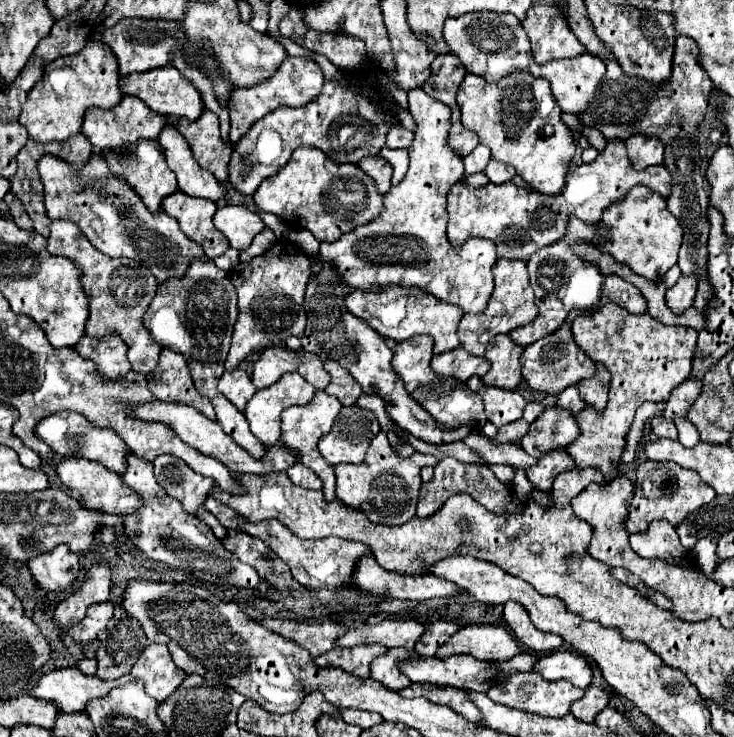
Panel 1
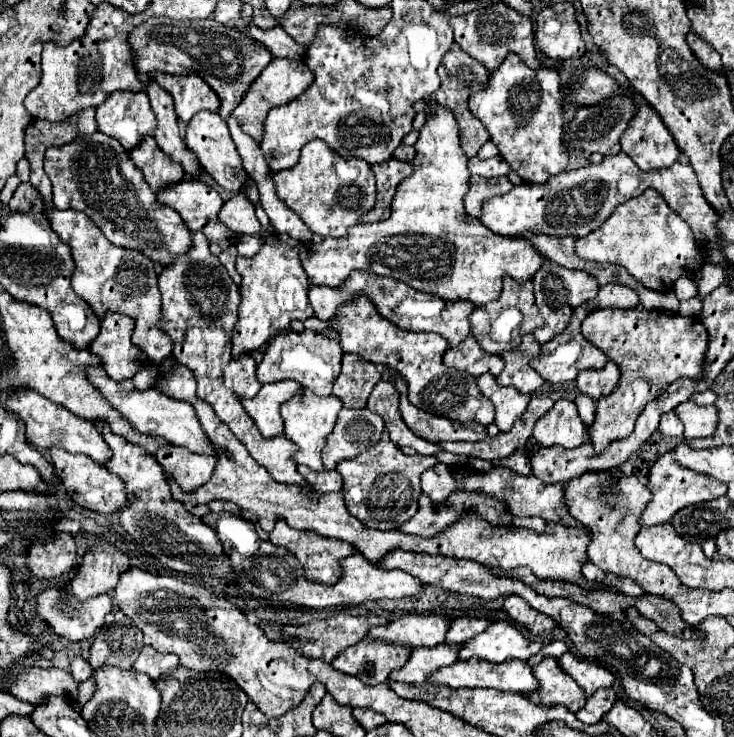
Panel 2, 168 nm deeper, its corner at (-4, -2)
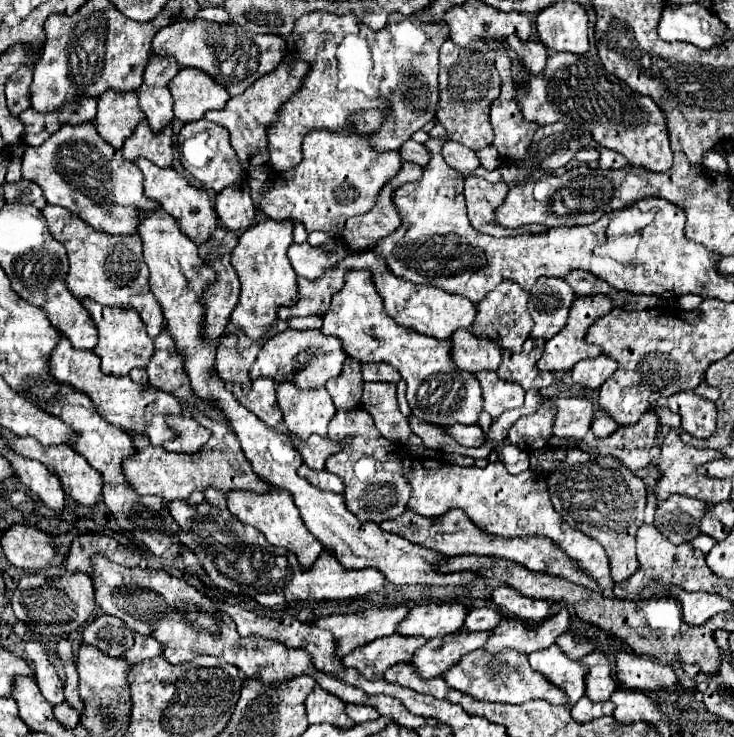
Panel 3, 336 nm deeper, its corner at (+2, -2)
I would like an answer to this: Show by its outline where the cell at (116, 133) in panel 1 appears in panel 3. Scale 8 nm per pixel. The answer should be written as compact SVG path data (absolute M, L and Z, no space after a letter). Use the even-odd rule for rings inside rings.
M110 92L98 98L96 128L98 134L110 142L114 148L120 148L124 140L134 132L136 124L144 118L136 92Z

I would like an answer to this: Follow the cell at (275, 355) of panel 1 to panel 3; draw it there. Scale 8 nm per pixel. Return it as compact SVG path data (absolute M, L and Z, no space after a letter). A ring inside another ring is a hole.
M286 330L272 336L260 350L256 362L250 368L250 378L260 376L272 378L274 382L292 382L298 388L310 390L324 386L328 378L338 376L348 354L342 348L342 342L334 336L324 336L320 330Z

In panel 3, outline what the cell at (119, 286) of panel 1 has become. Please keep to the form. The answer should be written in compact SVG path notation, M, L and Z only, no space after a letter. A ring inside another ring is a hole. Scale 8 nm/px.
M46 204L42 214L46 216L50 234L58 238L58 242L62 242L68 250L68 290L76 298L92 298L104 306L126 306L138 310L150 338L156 338L164 326L164 314L148 288L148 266L142 258L142 240L136 234L114 236L102 230L94 230L90 224L62 206Z

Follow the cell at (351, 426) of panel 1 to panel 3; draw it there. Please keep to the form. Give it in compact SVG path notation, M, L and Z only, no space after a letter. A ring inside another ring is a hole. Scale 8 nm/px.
M310 436L308 440L300 440L296 450L302 454L304 464L314 470L324 470L324 462L340 448L340 442L322 436Z

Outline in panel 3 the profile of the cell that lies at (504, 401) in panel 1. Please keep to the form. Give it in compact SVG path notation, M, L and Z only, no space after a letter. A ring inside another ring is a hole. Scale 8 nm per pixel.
M478 372L476 374L480 386L482 386L482 398L484 398L484 410L492 416L498 418L502 412L520 408L524 404L524 390L522 386L514 382L506 382L498 378L496 372Z

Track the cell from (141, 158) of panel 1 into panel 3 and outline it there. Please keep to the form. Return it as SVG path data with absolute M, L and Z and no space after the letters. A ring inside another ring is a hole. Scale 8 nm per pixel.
M144 118L132 136L124 142L122 154L130 162L142 156L160 168L172 166L172 124L168 124L162 132L152 132L150 124Z

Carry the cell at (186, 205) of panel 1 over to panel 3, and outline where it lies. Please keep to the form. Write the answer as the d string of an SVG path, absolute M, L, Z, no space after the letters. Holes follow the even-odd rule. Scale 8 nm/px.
M136 158L134 164L144 174L144 194L146 194L146 198L156 200L162 206L162 210L166 210L178 222L180 230L190 240L194 240L196 244L206 242L206 238L210 238L210 232L218 226L218 216L216 216L216 212L210 204L210 196L202 188L188 184L188 180L182 174L178 174L174 168L158 168L156 164L152 164L146 158Z

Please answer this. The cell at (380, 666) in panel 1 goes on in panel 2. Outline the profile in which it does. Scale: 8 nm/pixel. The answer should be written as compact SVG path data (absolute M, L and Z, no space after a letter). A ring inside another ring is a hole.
M438 644L432 648L416 648L412 650L408 662L390 674L390 682L406 682L406 684L424 684L428 674L450 666L456 662L456 646Z

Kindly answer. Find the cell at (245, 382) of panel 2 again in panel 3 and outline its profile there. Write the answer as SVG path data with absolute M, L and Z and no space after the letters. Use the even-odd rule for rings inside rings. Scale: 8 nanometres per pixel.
M242 330L224 336L216 350L216 372L224 384L242 384L242 390L248 390L252 380L248 376L252 362L256 360L262 344L246 338Z

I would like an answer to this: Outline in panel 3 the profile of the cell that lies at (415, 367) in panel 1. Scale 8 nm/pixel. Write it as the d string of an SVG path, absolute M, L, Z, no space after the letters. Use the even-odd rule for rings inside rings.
M348 270L344 286L332 296L328 312L322 316L322 332L342 340L342 348L358 362L388 362L406 380L406 398L412 414L438 426L476 424L482 412L482 390L474 374L458 370L452 362L452 342L428 338L410 328L398 326L384 310L372 274L368 270Z

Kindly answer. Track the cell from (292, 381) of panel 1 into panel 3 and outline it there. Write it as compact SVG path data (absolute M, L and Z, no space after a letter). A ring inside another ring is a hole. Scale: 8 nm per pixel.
M258 378L252 382L248 394L240 396L238 402L254 412L266 426L278 428L282 422L282 412L276 400L276 382L270 378Z

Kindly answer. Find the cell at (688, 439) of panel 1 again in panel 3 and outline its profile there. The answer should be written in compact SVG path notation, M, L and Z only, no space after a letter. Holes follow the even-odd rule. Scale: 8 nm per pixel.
M694 390L678 392L664 400L670 410L682 416L682 430L694 438L710 438L716 430L716 406L714 402L698 396Z

